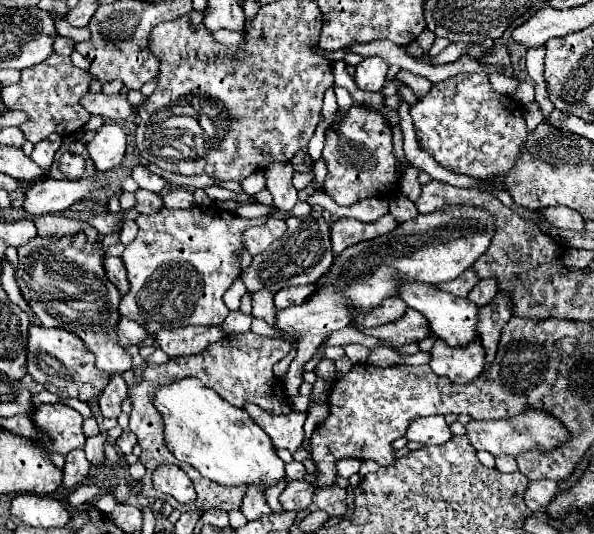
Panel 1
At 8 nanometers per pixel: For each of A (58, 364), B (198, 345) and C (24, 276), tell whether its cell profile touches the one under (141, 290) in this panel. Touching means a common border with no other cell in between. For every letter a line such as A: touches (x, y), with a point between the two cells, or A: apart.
A: apart
B: touches (186, 326)
C: touches (118, 305)

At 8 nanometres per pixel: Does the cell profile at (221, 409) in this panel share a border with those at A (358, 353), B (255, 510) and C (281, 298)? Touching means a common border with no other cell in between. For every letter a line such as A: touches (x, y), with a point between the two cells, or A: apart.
A: apart
B: touches (257, 487)
C: apart

